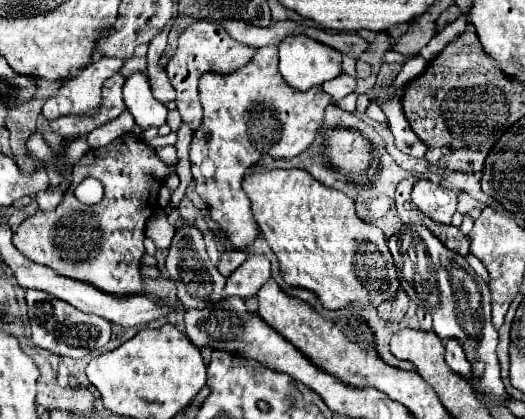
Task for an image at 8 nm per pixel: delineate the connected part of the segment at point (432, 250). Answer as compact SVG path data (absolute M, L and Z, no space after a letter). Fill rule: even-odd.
M402 225L402 229L388 239L388 247L394 257L400 287L416 305L424 307L432 315L434 333L440 339L456 337L462 343L468 361L474 365L472 371L478 379L478 387L486 393L490 401L504 403L506 391L500 379L500 363L496 357L498 331L490 323L488 285L474 273L466 257L448 249L424 225Z

